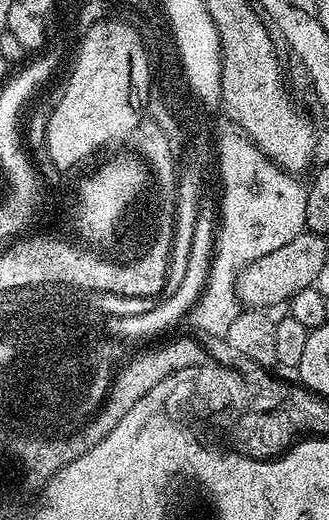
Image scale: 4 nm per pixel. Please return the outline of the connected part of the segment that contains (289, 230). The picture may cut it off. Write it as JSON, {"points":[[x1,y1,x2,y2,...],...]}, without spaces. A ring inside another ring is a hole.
{"points":[[230,130,217,140,219,153,222,155,223,170,218,175,218,187,223,190,223,201,217,204,217,235,215,238,215,257,211,260,211,270,207,273,207,285,199,295,198,301,202,302,203,308,199,312,190,312,195,315,194,331,204,332,207,336,226,337,233,318,241,310,239,293,235,291,235,281,240,272,248,268,257,258,265,258,265,254,273,254,273,250,281,250,285,242,293,242,307,227,305,218,305,202,307,201,306,183,302,184,298,175,286,172,266,156,252,140]]}

